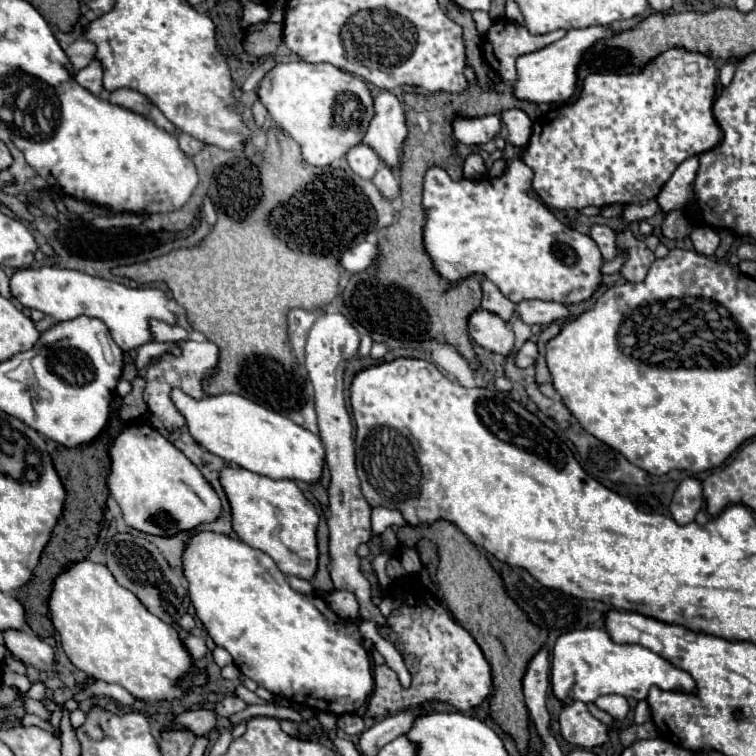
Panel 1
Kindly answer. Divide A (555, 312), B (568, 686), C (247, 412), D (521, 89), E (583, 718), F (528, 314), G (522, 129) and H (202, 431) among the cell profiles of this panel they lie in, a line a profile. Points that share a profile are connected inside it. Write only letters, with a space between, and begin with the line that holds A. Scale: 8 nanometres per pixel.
A F
B
C H
D
E
G

